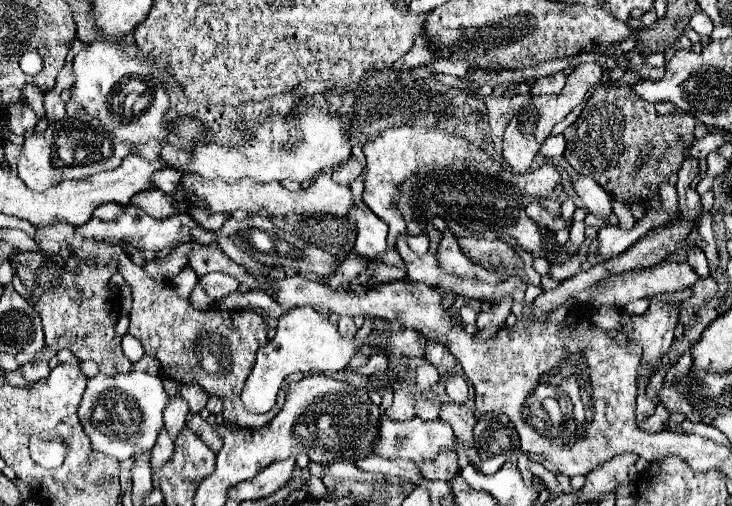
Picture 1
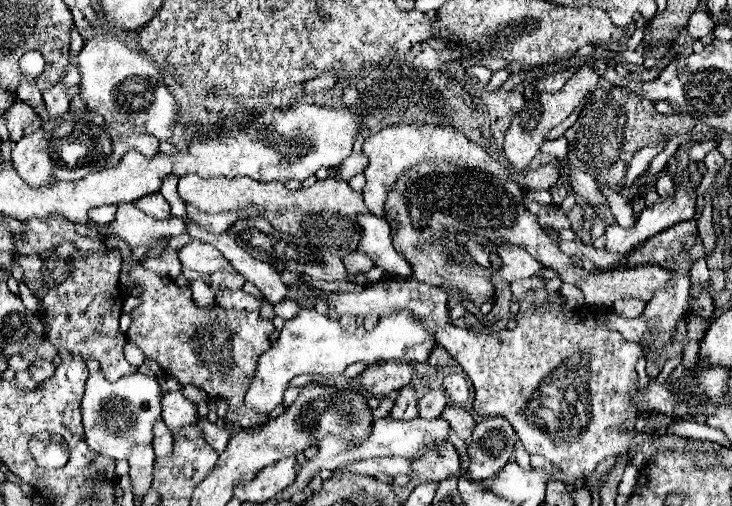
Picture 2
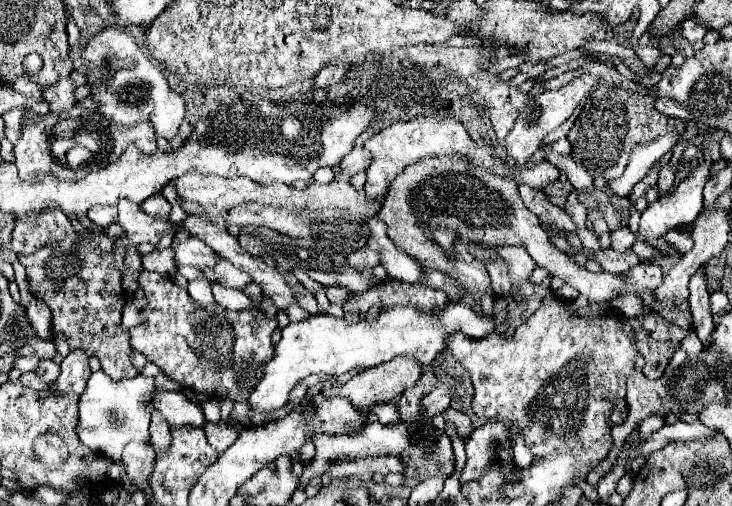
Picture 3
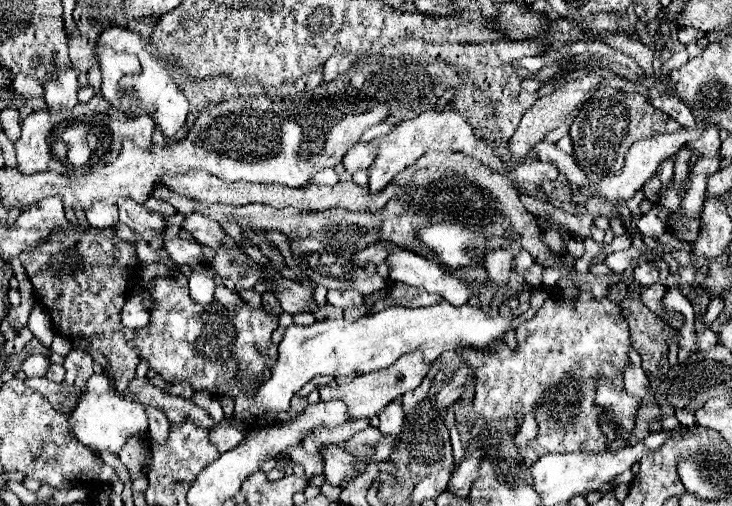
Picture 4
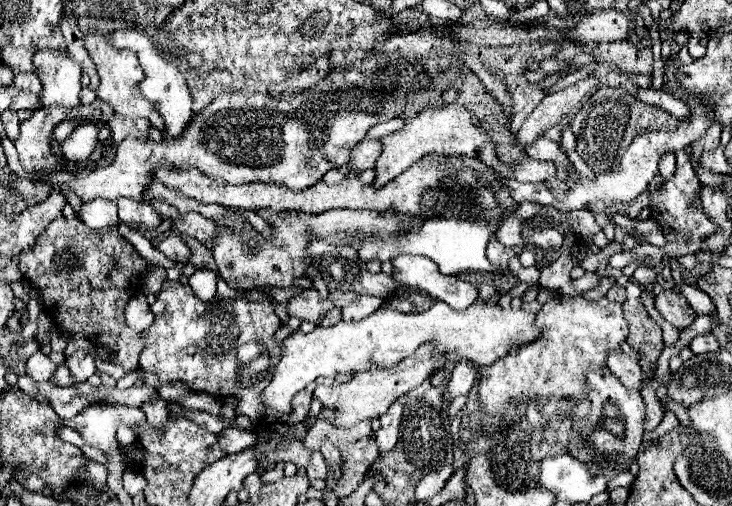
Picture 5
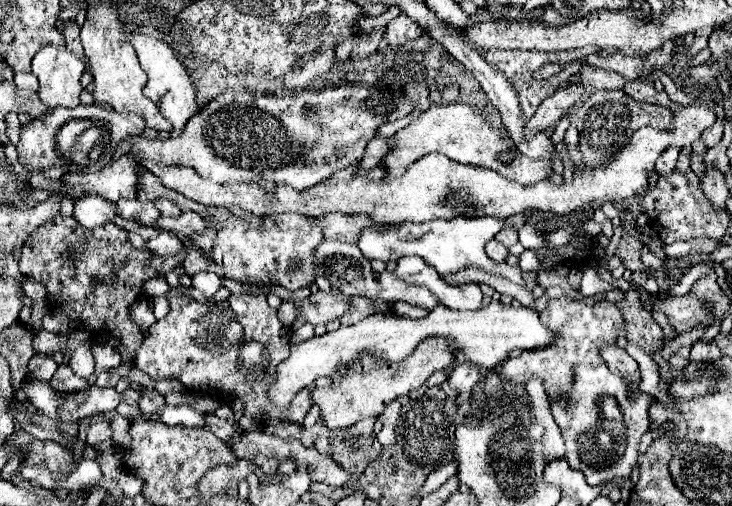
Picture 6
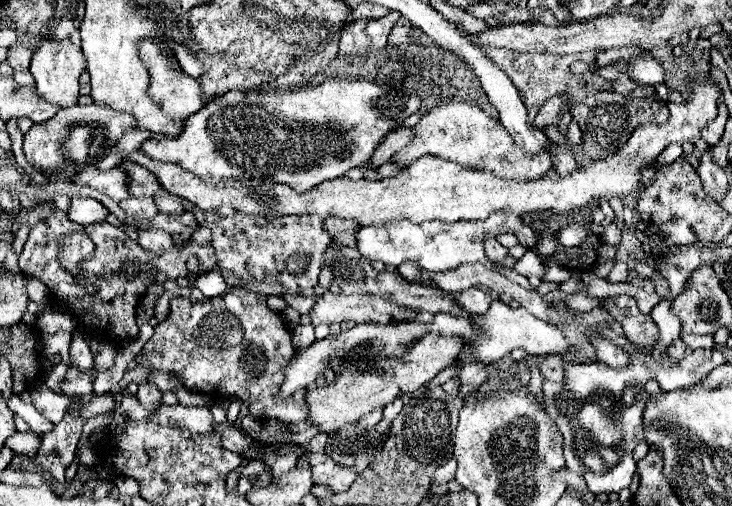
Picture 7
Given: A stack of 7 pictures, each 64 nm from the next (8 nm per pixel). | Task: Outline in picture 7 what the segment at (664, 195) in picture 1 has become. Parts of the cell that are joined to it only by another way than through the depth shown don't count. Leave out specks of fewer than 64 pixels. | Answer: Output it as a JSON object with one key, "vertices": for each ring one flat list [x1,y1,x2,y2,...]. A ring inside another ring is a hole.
{"vertices":[[670,144,670,146,656,158,656,170,664,168,664,166,670,166,680,154,682,154,682,146,680,146,680,144]]}

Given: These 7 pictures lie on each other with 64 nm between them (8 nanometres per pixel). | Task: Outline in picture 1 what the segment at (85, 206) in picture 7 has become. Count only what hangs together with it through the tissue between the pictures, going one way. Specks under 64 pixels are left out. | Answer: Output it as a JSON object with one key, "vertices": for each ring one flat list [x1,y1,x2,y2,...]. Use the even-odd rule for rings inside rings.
{"vertices":[[102,204,102,206,98,206,96,210,94,210,94,216,96,218,100,218,100,220,114,220,114,218,118,218,118,214,122,214,122,210,124,210,124,206,122,204]]}

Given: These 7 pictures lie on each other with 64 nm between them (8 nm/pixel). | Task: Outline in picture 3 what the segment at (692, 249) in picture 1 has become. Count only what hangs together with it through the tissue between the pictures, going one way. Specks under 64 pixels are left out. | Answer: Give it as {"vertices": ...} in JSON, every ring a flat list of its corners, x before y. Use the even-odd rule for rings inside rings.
{"vertices":[[700,268,690,278,690,312,692,312,692,320,694,320,698,338,702,340,704,346,708,346,710,334,714,330,714,322,712,322,712,314,710,314,710,294,706,290,704,268]]}

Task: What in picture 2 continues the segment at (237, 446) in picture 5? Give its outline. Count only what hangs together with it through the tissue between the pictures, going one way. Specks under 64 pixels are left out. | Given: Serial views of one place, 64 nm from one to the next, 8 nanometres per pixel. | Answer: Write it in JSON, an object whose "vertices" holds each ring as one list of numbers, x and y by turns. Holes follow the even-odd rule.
{"vertices":[[198,418,196,426,202,430,204,440,206,440,210,446,214,446,214,450,216,450,218,454,226,448,226,442,228,442,228,438,230,438,230,430,218,428,216,424,210,424,206,418]]}

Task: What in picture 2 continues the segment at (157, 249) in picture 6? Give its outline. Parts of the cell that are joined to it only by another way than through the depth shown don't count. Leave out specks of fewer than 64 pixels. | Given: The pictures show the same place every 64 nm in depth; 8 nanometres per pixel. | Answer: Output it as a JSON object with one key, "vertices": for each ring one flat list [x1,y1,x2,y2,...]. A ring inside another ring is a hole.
{"vertices":[[192,240,186,246,178,250,180,262,184,268,196,270,198,274,212,274,218,270,232,270,232,264,210,244,204,244,200,240]]}

